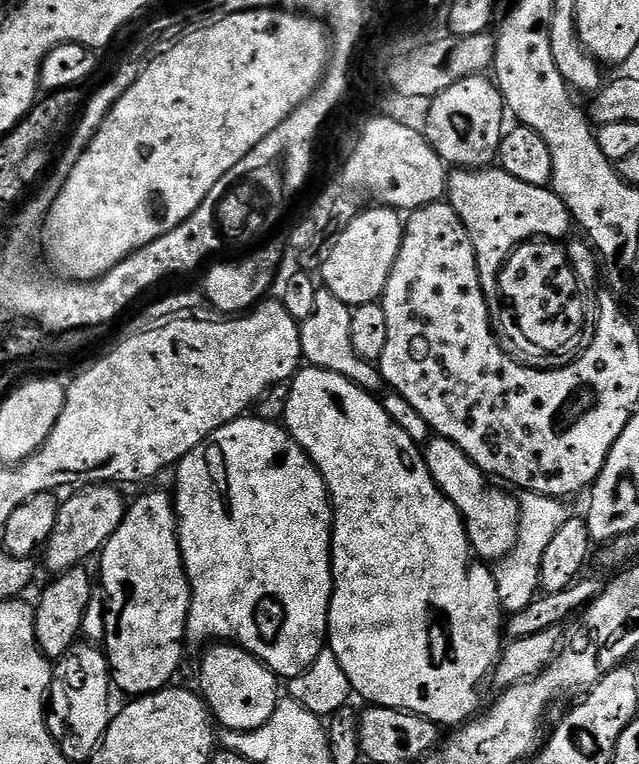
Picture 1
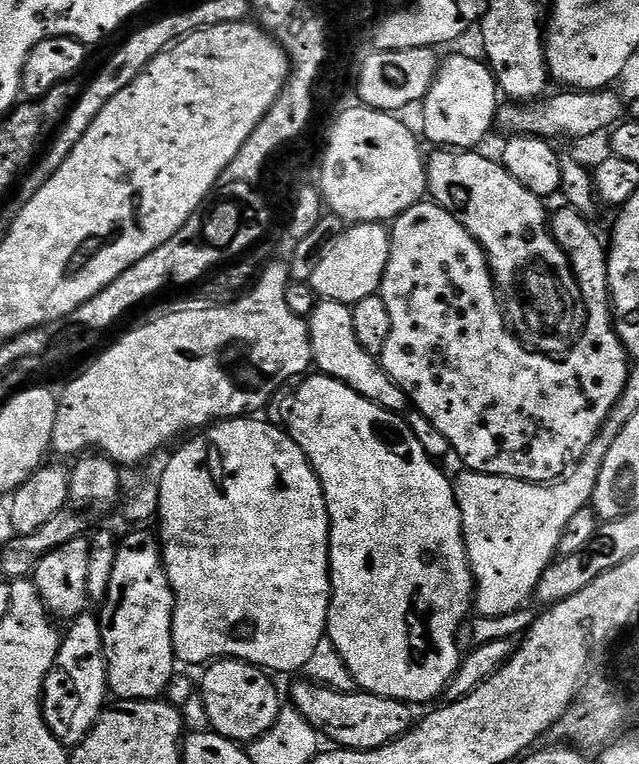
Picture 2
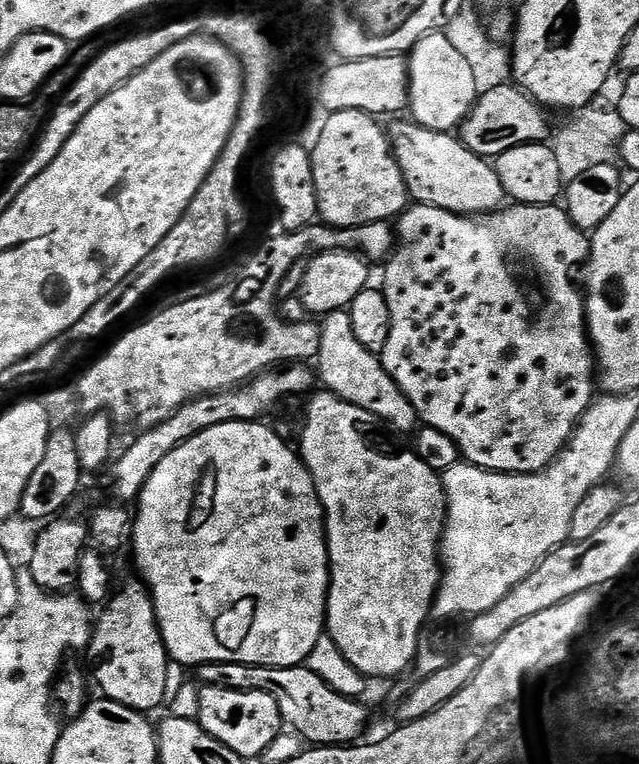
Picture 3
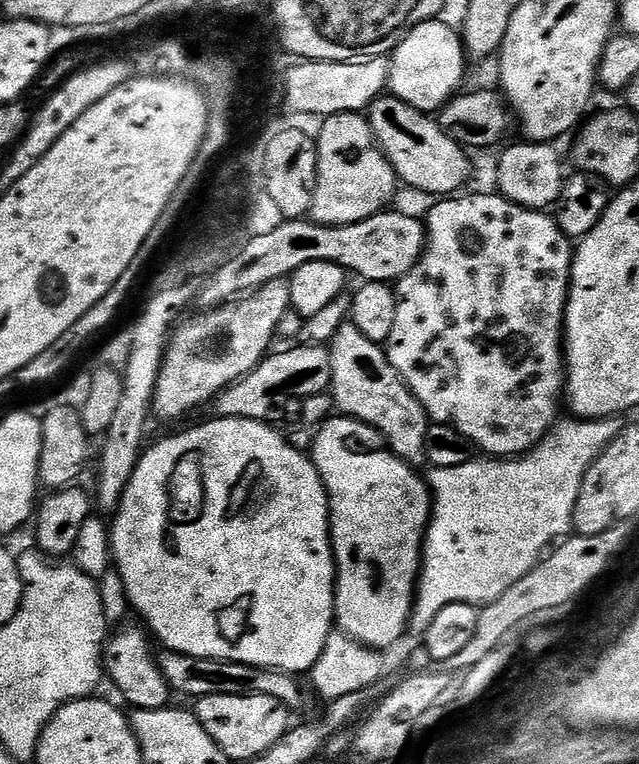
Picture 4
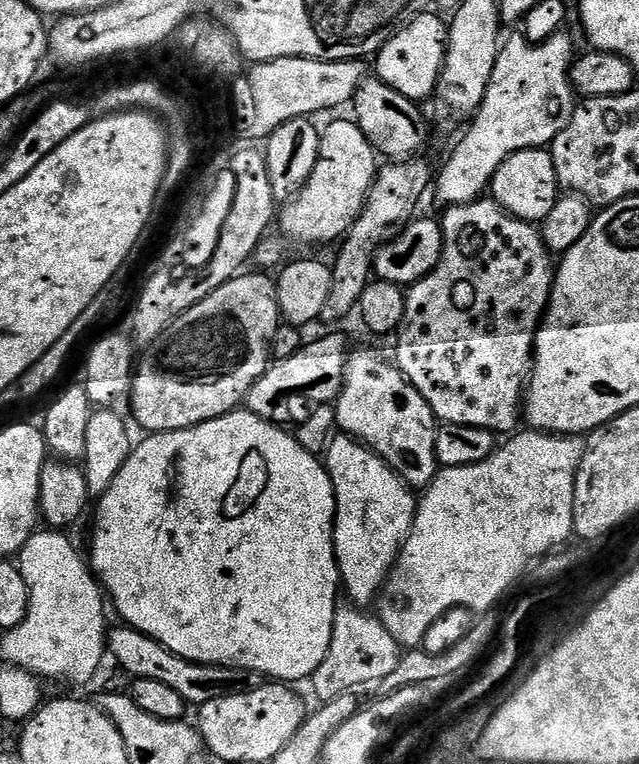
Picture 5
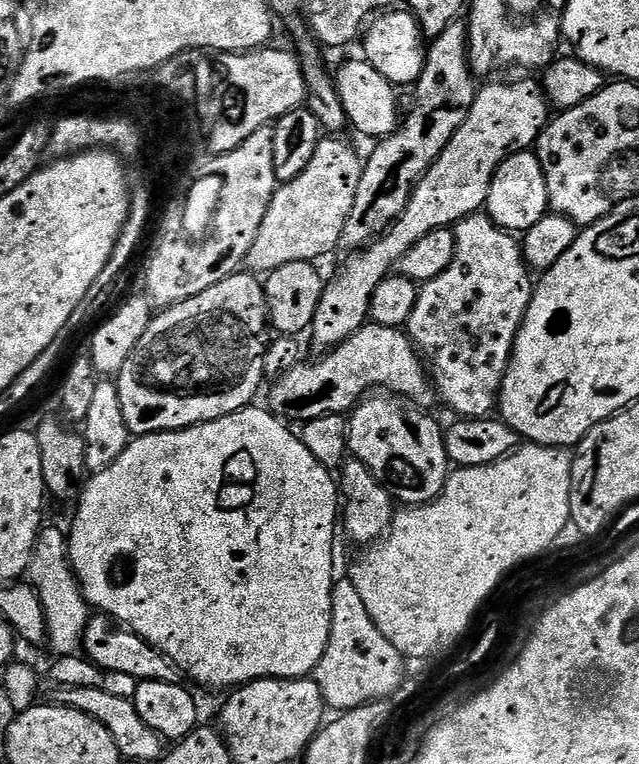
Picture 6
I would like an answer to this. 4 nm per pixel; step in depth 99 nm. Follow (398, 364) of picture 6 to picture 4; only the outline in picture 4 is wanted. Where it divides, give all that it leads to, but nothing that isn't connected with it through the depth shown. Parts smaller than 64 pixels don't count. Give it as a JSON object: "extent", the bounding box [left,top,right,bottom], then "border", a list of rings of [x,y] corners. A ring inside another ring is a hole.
{"extent":[214,346,332,420],"border":[[[288,346],[285,352],[273,351],[247,376],[224,388],[214,401],[215,415],[222,420],[269,419],[279,396],[323,396],[332,386],[332,354],[324,346]]]}

